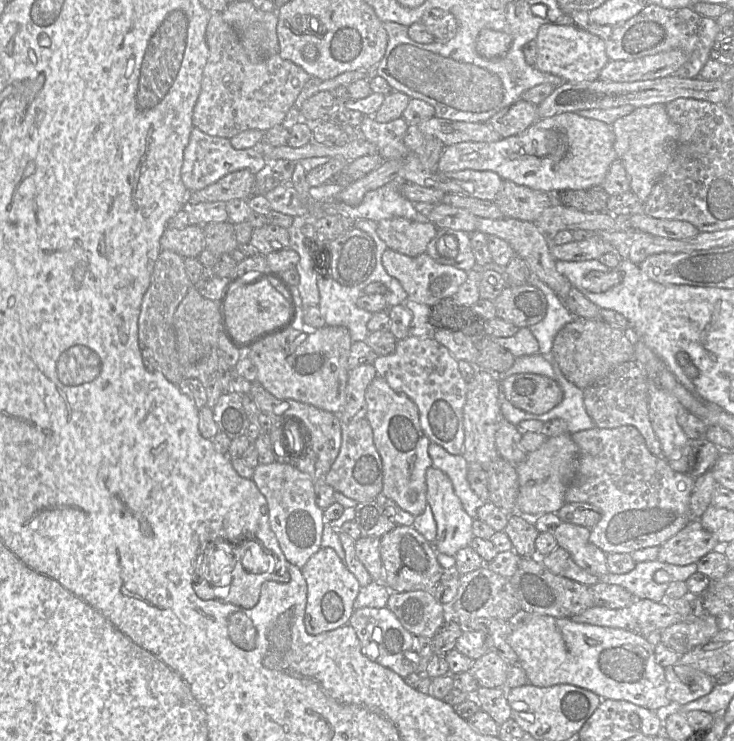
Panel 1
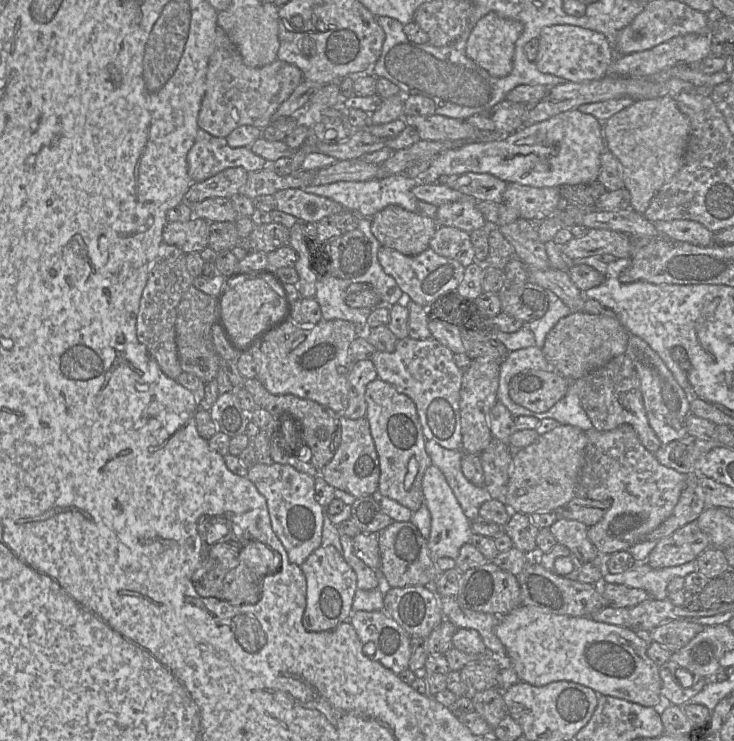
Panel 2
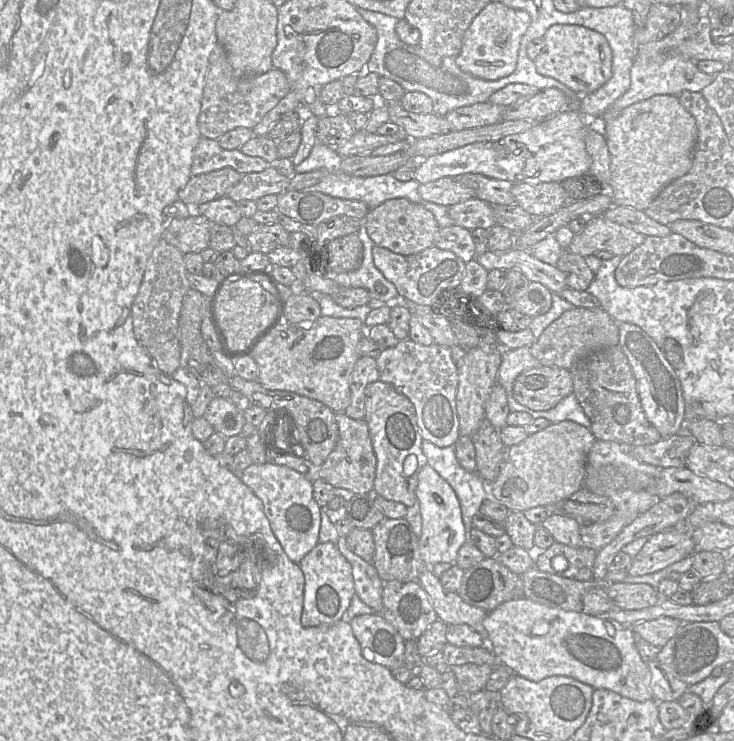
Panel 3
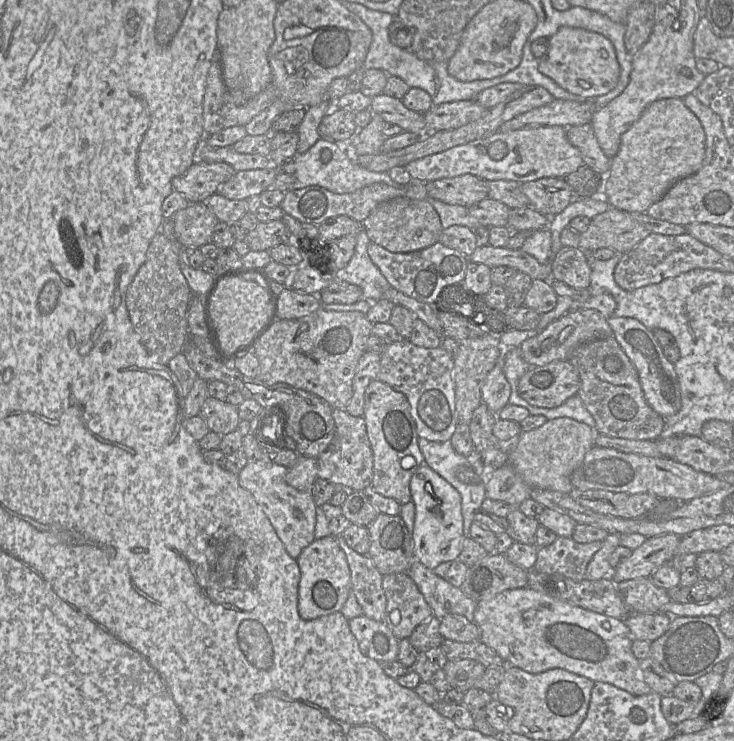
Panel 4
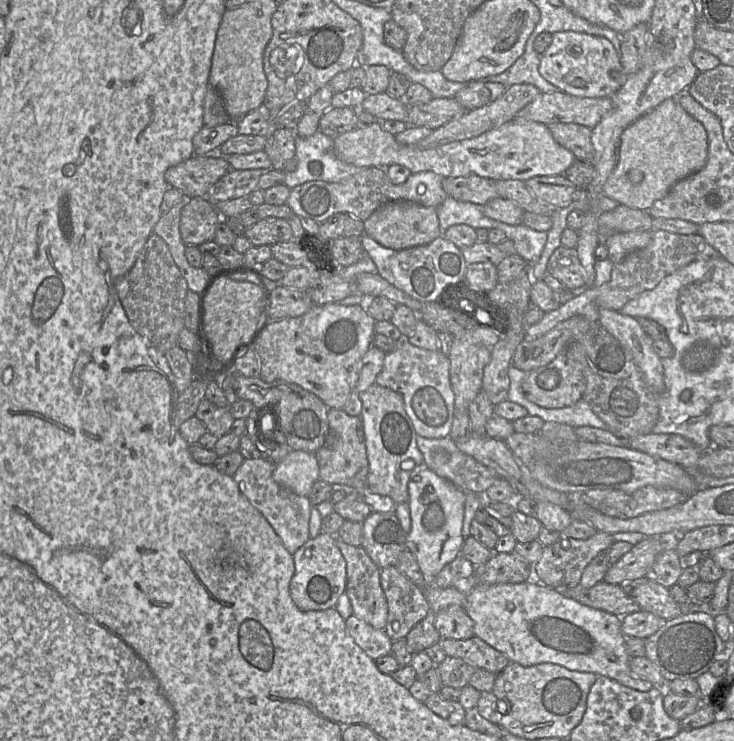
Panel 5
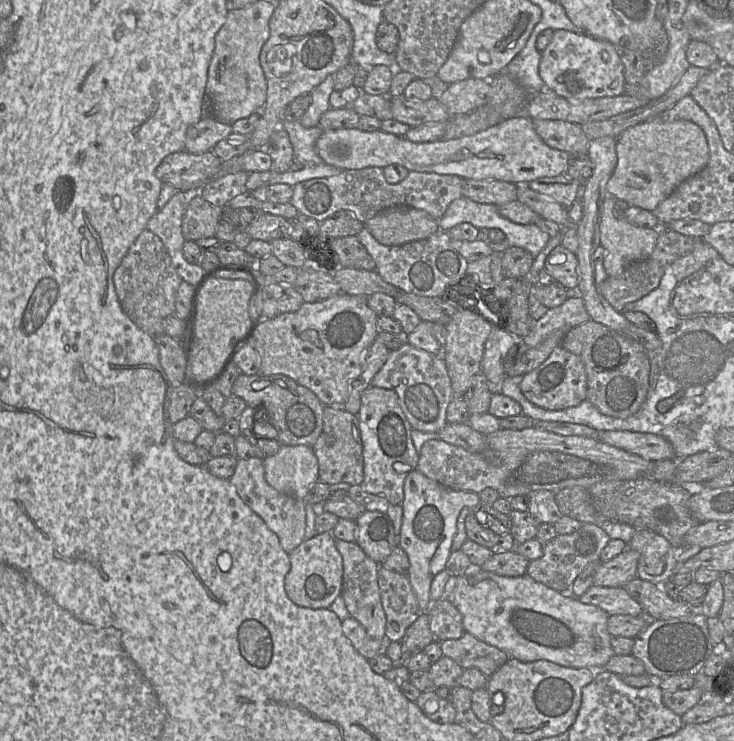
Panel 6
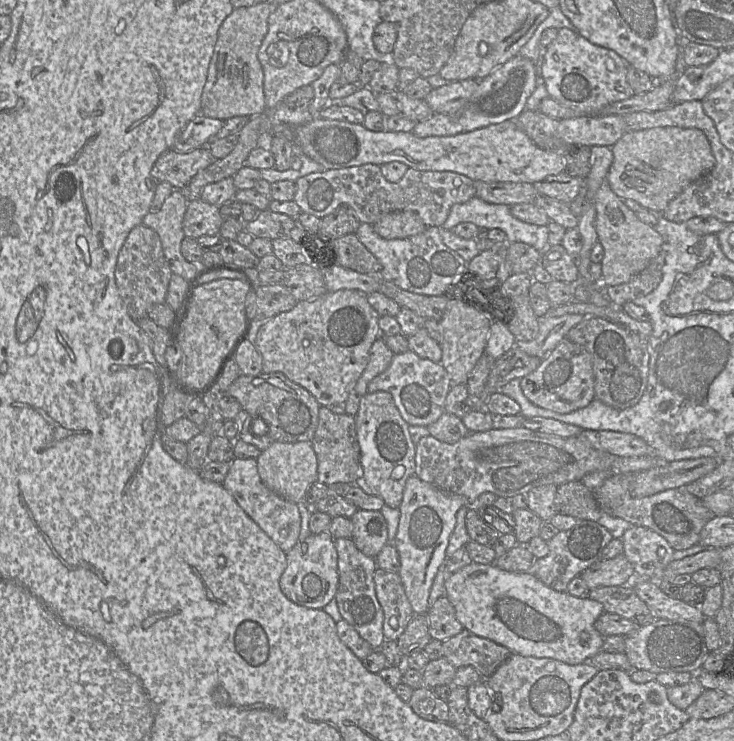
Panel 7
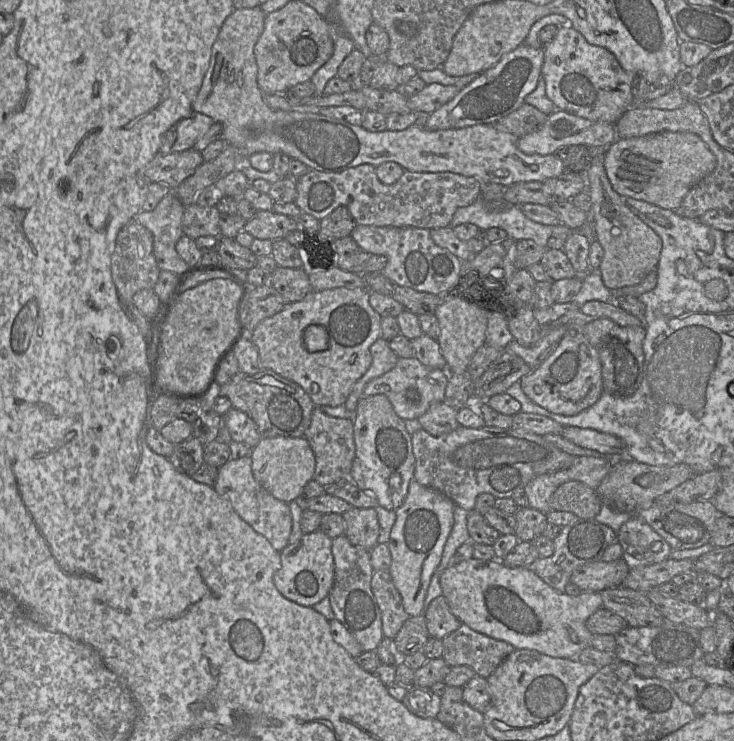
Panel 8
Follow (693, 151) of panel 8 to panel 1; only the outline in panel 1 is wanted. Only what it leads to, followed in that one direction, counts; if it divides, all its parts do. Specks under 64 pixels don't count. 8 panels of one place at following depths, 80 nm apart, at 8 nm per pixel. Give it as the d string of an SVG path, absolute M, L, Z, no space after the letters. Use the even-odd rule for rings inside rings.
M661 103L636 107L630 114L618 118L611 127L615 135L614 149L629 176L631 191L645 203L675 156L679 128L669 118L666 104Z

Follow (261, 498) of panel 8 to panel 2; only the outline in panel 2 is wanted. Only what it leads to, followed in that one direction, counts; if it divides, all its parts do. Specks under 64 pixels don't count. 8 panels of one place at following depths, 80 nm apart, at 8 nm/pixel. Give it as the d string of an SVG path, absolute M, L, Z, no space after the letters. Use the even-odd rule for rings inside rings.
M256 463L246 476L265 498L271 527L285 548L288 559L299 567L321 546L323 516L326 508L315 500L314 477L290 465Z

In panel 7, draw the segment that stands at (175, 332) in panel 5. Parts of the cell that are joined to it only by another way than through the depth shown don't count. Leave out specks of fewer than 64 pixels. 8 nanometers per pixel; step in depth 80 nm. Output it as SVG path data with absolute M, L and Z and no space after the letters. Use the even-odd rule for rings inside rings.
M143 224L134 227L118 254L115 269L118 292L132 320L149 318L148 312L152 306L166 303L168 286L173 274L158 234Z

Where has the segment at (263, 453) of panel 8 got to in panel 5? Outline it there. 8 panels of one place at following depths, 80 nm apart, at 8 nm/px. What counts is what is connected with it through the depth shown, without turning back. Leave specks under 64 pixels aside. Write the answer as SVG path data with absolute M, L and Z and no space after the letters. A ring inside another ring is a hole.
M291 450L281 462L275 465L272 477L281 487L299 496L308 496L314 483L319 480L319 465L315 454L301 450Z

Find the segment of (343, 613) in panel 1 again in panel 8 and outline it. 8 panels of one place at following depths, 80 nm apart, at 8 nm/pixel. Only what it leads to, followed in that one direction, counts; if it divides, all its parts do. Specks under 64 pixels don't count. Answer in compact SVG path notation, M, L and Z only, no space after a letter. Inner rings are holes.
M320 529L303 534L298 542L287 544L280 551L281 566L273 581L276 589L288 600L303 606L314 606L327 597L333 587L335 563L332 553L332 538Z

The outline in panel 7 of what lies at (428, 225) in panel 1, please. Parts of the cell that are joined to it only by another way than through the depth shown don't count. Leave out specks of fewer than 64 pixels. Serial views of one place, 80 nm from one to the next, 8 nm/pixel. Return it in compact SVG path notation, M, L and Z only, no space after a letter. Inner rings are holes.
M395 211L382 216L373 224L375 232L384 239L403 239L423 232L427 226L412 211Z

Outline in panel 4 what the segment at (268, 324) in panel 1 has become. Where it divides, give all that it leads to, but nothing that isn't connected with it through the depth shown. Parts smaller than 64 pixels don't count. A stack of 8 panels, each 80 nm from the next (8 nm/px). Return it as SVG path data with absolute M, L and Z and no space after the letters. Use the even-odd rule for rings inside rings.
M243 277L222 280L208 308L208 316L216 330L221 348L226 352L232 352L246 345L267 323L272 314L272 308L271 296L259 283L244 280Z

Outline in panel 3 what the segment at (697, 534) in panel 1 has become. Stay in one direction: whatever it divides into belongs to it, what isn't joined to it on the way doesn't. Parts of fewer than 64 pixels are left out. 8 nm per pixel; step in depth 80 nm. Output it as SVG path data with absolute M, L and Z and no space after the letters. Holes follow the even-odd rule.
M667 530L648 538L633 558L627 573L632 576L652 574L694 553L695 544L690 530Z

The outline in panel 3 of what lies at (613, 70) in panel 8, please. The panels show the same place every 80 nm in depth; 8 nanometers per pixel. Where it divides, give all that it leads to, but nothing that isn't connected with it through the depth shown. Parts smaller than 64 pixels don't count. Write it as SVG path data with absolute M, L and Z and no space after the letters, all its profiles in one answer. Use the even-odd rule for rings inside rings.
M555 24L542 36L544 46L534 60L539 74L551 77L578 95L590 94L612 76L612 50L603 34L575 24Z

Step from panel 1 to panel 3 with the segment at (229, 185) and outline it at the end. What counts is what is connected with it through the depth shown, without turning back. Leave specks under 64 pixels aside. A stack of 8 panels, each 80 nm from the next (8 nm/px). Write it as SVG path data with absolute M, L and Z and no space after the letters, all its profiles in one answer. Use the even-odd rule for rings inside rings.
M230 167L191 176L184 188L178 192L178 199L190 207L220 199L228 195L241 177L242 174Z

